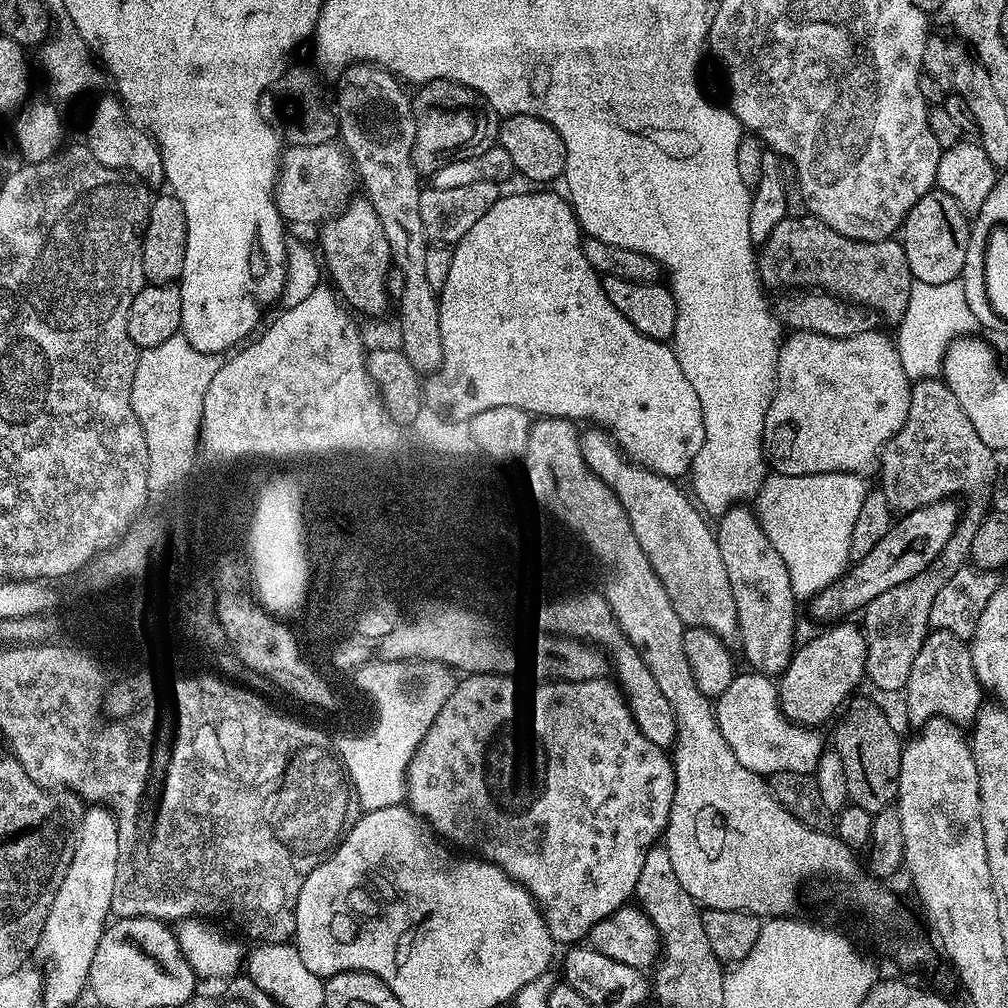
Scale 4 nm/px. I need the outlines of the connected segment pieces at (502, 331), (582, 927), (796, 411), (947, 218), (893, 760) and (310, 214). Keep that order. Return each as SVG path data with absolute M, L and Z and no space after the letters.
M532 190L536 192L516 192L513 196L508 194L501 195L498 202L494 202L494 206L490 206L490 210L486 210L486 214L482 214L482 218L478 218L478 222L474 222L474 226L470 226L470 230L466 230L466 234L451 249L452 261L450 262L450 272L446 277L446 284L443 289L438 292L440 301L440 325L442 326L442 362L438 371L431 373L426 380L426 400L429 405L439 410L446 417L454 420L471 420L473 416L477 416L484 410L494 410L494 406L514 406L519 408L521 412L527 412L536 418L545 416L557 416L563 420L571 420L573 422L581 422L580 420L589 420L587 423L592 426L599 426L612 437L620 446L620 451L625 456L631 458L635 463L648 468L651 472L657 472L660 476L669 478L687 477L692 470L692 463L698 454L698 450L702 450L702 442L704 441L704 423L702 422L702 402L698 402L698 394L694 394L694 386L690 386L690 378L686 378L686 374L682 374L682 366L678 362L673 349L669 347L665 341L655 340L654 338L646 338L646 334L642 334L630 322L626 322L626 318L622 318L622 314L618 314L618 309L614 306L614 302L610 302L610 298L606 298L606 290L604 289L604 281L600 273L595 272L590 266L590 262L586 262L586 254L584 253L584 240L580 230L580 223L576 221L576 211L572 208L571 203L563 195L555 196L554 193L548 192L552 190Z
M468 674L457 683L454 694L442 706L436 720L425 731L407 769L406 804L437 837L451 842L457 849L469 848L469 853L496 864L511 880L525 888L544 915L546 926L557 945L572 946L589 935L593 926L610 914L625 907L635 897L638 874L652 847L663 837L674 802L676 771L672 757L640 732L632 710L622 702L622 692L611 679L597 678L586 682L553 680L536 682L533 688L519 688L511 675Z
M796 330L792 337L785 339L780 346L780 357L776 367L776 393L772 395L770 410L766 414L764 423L764 446L766 460L772 464L781 476L809 476L810 474L822 474L823 472L853 472L855 476L871 477L880 467L880 456L884 453L884 447L902 430L906 422L906 414L910 410L910 398L912 397L912 384L908 379L906 370L902 370L902 358L898 358L898 350L891 335L883 336L880 330L854 334L853 336L827 336L807 330Z
M933 190L918 198L902 225L902 243L913 281L950 282L960 279L960 271L966 262L969 231L969 217L950 194Z
M855 700L847 705L844 721L836 728L834 748L844 763L851 803L875 814L889 807L898 794L902 739L888 721L887 714L874 701Z
M333 142L331 144L323 144L322 146L288 146L283 149L280 158L280 174L276 178L276 205L278 206L280 215L284 217L285 221L287 221L289 225L316 224L315 226L320 226L331 220L333 216L339 216L340 213L344 211L344 207L346 207L350 199L350 193L348 193L348 191L350 191L352 188L352 180L354 184L356 179L357 174L352 162L352 158L339 143Z

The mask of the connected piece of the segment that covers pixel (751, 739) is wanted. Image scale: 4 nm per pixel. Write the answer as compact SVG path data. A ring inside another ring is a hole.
M744 670L736 675L730 686L715 701L716 721L722 736L738 760L748 770L770 778L776 772L815 773L824 758L826 745L817 729L803 724L793 724L780 707L780 694L773 677L763 672Z

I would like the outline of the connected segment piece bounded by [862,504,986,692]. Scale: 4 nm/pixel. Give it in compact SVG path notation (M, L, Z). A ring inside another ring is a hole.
M972 504L961 515L956 526L956 533L950 542L934 558L934 562L922 574L910 578L910 582L902 582L902 586L894 586L894 590L886 590L886 594L878 594L874 602L863 609L862 626L868 638L868 671L867 679L872 680L876 688L884 692L896 692L907 689L910 670L914 666L914 658L918 658L918 650L922 650L922 642L930 631L930 606L934 606L934 598L942 591L942 586L954 578L960 568L965 567L970 554L970 542L974 538L974 530L984 521L985 509Z

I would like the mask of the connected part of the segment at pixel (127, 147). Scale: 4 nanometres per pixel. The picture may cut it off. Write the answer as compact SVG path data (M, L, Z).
M111 95L102 97L92 108L86 140L90 154L94 154L102 166L117 168L119 172L131 172L149 186L163 185L165 179L160 148L139 124L130 119L128 109L124 107L119 95Z

